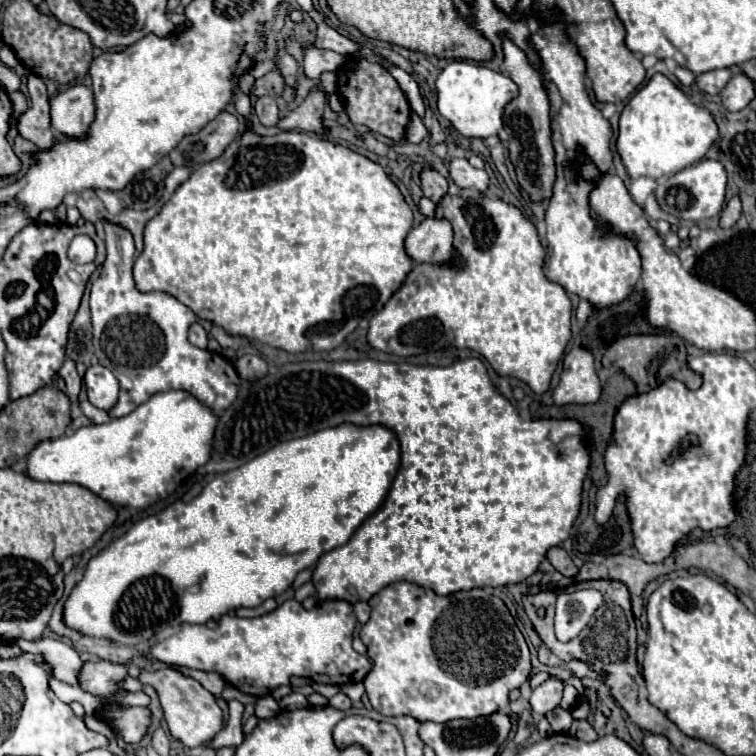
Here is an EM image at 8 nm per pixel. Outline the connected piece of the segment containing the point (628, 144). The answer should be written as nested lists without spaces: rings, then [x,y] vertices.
[[[654,74],[624,106],[620,114],[618,154],[628,170],[628,176],[662,178],[676,174],[680,168],[700,162],[718,138],[718,124],[710,110],[692,104],[690,98],[664,74]]]

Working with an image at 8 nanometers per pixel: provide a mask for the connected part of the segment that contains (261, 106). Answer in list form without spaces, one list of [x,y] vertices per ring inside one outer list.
[[[262,96],[262,98],[258,98],[256,104],[254,104],[254,110],[256,110],[258,120],[260,120],[264,126],[276,126],[278,120],[280,120],[276,100],[270,98],[270,96]]]

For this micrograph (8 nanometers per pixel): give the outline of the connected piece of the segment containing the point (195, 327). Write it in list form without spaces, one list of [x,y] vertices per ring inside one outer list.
[[[192,324],[192,326],[190,326],[188,340],[190,340],[190,344],[196,346],[196,348],[206,348],[206,346],[208,346],[208,334],[206,334],[206,330],[202,328],[202,324]]]

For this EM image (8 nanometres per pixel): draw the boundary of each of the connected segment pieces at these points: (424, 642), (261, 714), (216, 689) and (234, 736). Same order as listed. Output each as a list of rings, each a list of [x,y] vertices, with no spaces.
[[[394,582],[386,588],[382,588],[376,596],[372,596],[368,600],[370,608],[372,608],[372,614],[370,614],[370,620],[362,626],[360,630],[360,638],[362,642],[366,644],[368,648],[368,656],[372,660],[372,670],[368,672],[368,676],[364,678],[364,686],[366,686],[366,694],[368,694],[368,700],[372,702],[374,710],[378,710],[382,716],[412,716],[420,722],[426,722],[426,720],[432,720],[432,722],[448,722],[448,720],[454,720],[454,718],[478,718],[478,716],[488,716],[492,712],[498,712],[498,710],[504,710],[508,708],[508,692],[514,690],[514,688],[520,688],[528,676],[530,676],[530,650],[528,650],[528,644],[522,636],[522,632],[518,630],[510,610],[506,608],[506,604],[496,598],[496,596],[488,596],[482,588],[472,588],[472,590],[462,590],[462,592],[454,592],[454,594],[448,594],[448,596],[438,596],[436,592],[432,590],[426,590],[418,584],[410,584],[410,582]]]
[[[272,696],[260,698],[256,702],[256,716],[258,718],[272,718],[276,712],[278,712],[278,702]]]
[[[178,668],[178,670],[182,670],[184,674],[196,678],[210,694],[222,698],[222,690],[224,690],[226,682],[224,682],[224,678],[218,672],[200,672],[200,670],[192,670],[192,668]]]
[[[230,700],[228,706],[230,706],[228,724],[206,744],[212,750],[218,750],[222,746],[238,748],[242,744],[242,740],[244,740],[244,734],[242,734],[242,712],[244,712],[244,706],[238,700]]]

